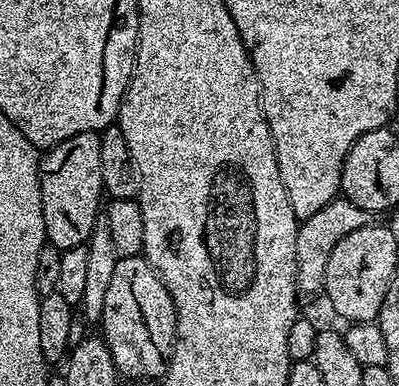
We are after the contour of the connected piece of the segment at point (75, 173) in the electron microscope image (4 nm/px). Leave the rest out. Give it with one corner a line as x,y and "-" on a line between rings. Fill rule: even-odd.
99,133
73,135
46,150
39,162
39,182
47,241
61,251
86,245
95,229
95,222
101,217
99,200
105,197

